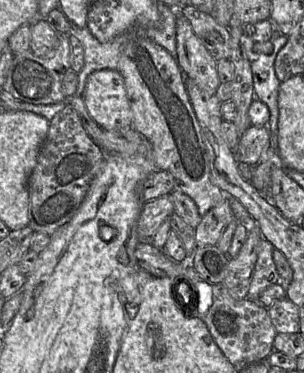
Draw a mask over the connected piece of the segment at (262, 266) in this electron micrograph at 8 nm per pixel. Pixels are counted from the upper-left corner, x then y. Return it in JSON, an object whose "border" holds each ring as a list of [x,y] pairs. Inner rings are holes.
{"border":[[[263,238],[258,245],[258,258],[249,285],[247,298],[258,302],[260,294],[268,287],[280,282],[273,260],[274,246]]]}

